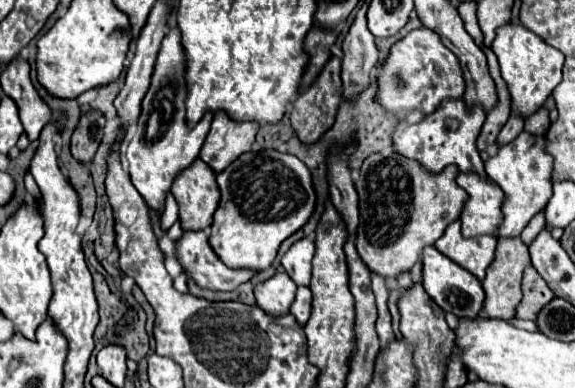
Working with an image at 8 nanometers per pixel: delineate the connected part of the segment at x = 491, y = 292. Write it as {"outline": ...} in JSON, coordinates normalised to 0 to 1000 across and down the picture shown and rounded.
{"outline":[[[868,611],[864,631],[864,657],[854,688],[847,693],[847,714],[840,724],[843,745],[843,786],[833,807],[833,817],[871,817],[871,822],[889,822],[896,812],[896,791],[906,776],[906,719],[910,698],[923,683],[923,657],[920,637],[906,621],[906,611]]]}

